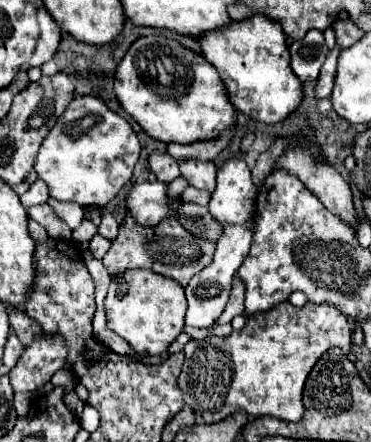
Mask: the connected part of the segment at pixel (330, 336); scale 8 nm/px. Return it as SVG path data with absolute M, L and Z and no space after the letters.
M306 304L296 312L280 314L280 308L270 312L248 316L246 326L230 336L208 336L204 340L190 340L184 346L184 366L178 376L178 388L184 392L184 402L204 420L218 422L236 410L246 410L250 416L276 416L288 422L298 422L304 414L302 388L314 366L314 362L332 346L344 348L348 354L350 346L350 324L342 312L326 304Z

